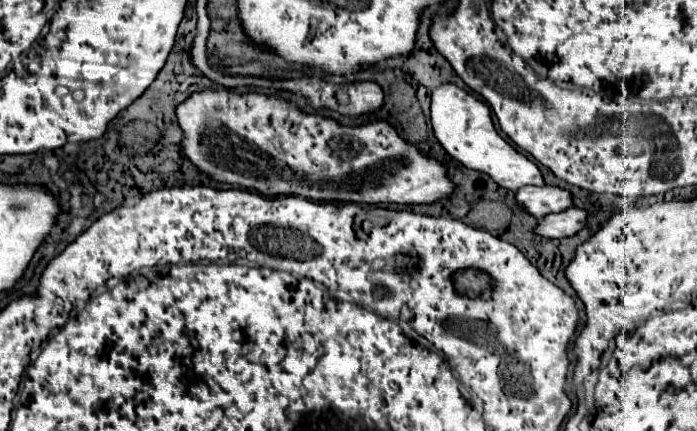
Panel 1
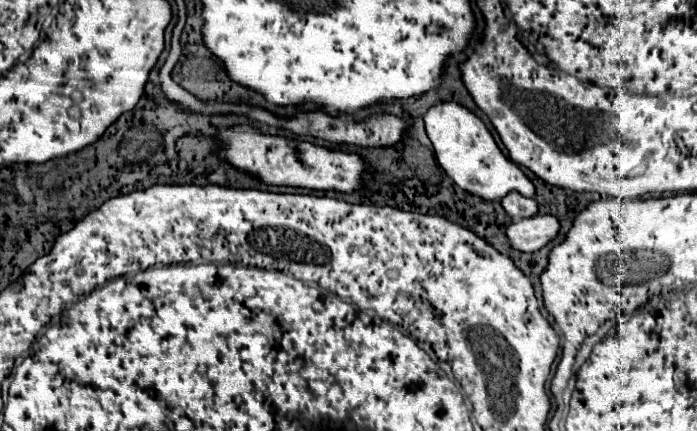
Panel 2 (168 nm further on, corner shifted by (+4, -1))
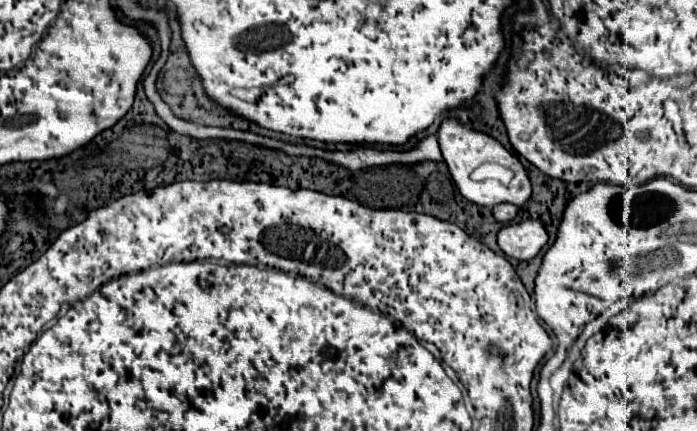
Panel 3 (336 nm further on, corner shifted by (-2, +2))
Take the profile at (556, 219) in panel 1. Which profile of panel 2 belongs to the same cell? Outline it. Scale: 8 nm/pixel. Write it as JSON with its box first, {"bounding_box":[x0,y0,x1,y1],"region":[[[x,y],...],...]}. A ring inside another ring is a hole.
{"bounding_box":[506,214,560,252],"region":[[[536,214],[512,222],[506,230],[510,244],[520,252],[538,252],[560,232],[560,220],[552,214]]]}

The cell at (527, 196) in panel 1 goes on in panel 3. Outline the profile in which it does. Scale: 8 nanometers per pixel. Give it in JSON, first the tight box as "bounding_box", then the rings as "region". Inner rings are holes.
{"bounding_box":[492,203,518,223],"region":[[[502,203],[502,205],[494,205],[494,207],[492,207],[492,215],[494,215],[494,219],[496,219],[498,223],[508,223],[508,221],[512,221],[512,219],[516,217],[516,213],[518,213],[518,207],[516,207],[516,205],[506,205],[506,203]]]}

